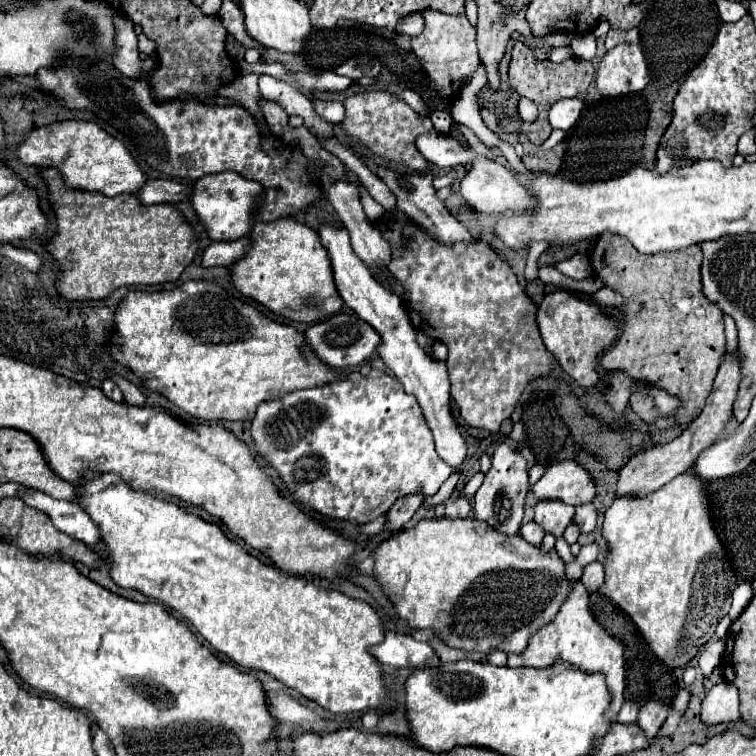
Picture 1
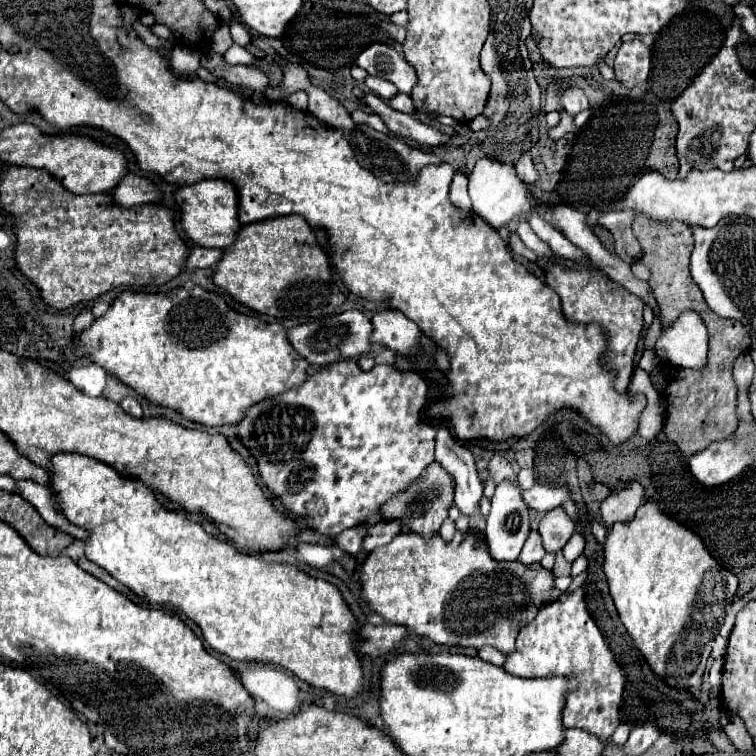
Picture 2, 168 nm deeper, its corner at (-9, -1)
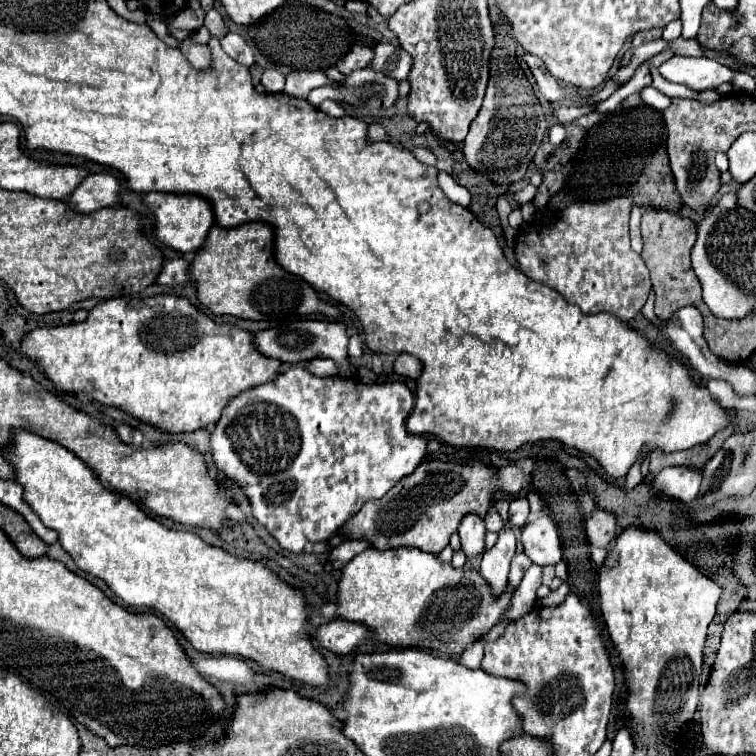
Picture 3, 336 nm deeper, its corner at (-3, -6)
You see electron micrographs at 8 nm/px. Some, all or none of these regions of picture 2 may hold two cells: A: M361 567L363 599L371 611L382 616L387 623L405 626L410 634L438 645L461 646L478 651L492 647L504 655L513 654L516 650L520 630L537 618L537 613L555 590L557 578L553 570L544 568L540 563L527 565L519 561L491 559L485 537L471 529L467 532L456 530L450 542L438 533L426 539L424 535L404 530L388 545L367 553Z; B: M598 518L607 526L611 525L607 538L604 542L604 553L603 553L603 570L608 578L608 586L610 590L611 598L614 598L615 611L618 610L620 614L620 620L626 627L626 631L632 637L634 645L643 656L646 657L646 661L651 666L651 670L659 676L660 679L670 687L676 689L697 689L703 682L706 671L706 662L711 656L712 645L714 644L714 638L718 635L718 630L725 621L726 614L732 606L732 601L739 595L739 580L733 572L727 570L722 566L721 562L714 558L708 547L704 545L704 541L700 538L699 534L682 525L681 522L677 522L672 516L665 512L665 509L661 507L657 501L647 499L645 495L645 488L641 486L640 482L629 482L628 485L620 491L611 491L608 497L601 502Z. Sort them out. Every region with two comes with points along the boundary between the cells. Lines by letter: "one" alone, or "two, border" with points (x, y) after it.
A: one
B: two, border (647, 500), (637, 508), (630, 520), (616, 521), (611, 525)

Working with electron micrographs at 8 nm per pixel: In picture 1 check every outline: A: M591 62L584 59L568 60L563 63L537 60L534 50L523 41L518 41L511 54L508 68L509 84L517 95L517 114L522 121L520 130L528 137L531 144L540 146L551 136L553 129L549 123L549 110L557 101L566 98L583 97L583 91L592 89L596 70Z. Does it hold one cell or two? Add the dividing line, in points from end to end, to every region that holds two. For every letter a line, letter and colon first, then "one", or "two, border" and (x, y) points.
A: two, border (517, 96), (526, 96), (538, 110), (534, 121), (522, 122)

